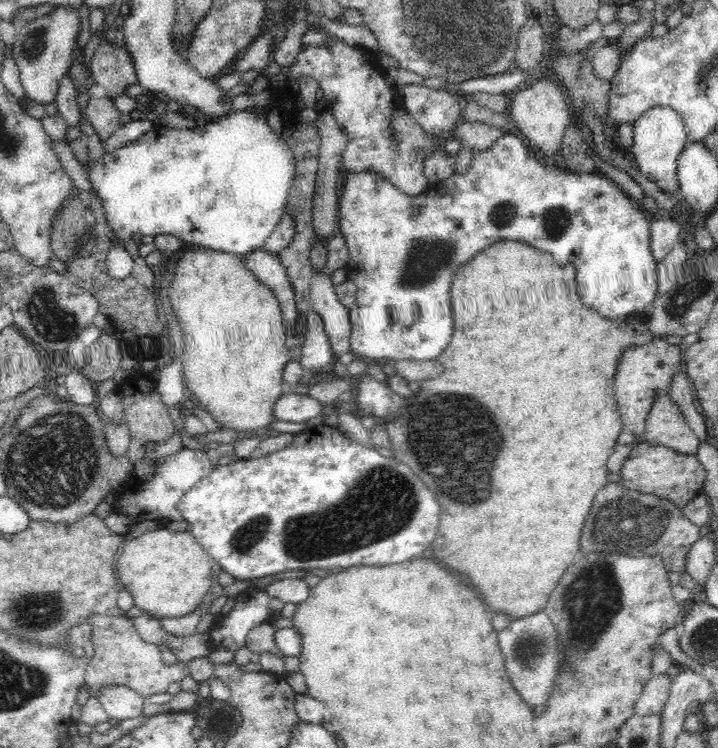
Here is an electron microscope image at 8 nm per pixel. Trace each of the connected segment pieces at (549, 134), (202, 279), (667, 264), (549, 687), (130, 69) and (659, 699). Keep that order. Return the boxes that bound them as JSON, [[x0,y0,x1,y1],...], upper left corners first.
[[509,75,570,159],[169,248,289,432],[657,241,689,296],[497,609,560,706],[89,39,137,97],[635,674,672,716]]

